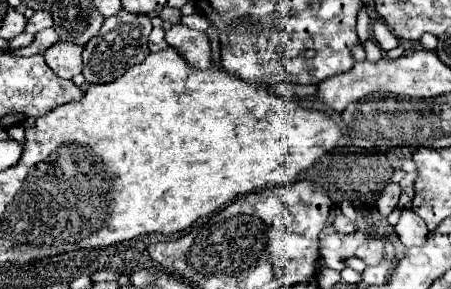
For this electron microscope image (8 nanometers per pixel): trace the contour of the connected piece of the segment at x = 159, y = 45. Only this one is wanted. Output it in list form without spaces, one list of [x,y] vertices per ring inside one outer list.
[[[153,28],[151,30],[151,34],[149,34],[149,50],[151,52],[159,52],[159,50],[163,50],[167,46],[167,42],[165,42],[165,28]]]

